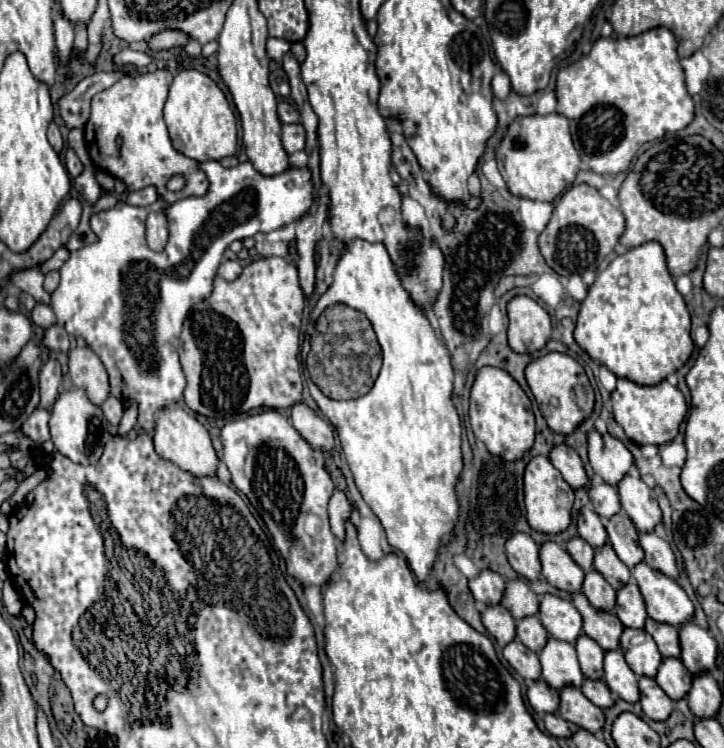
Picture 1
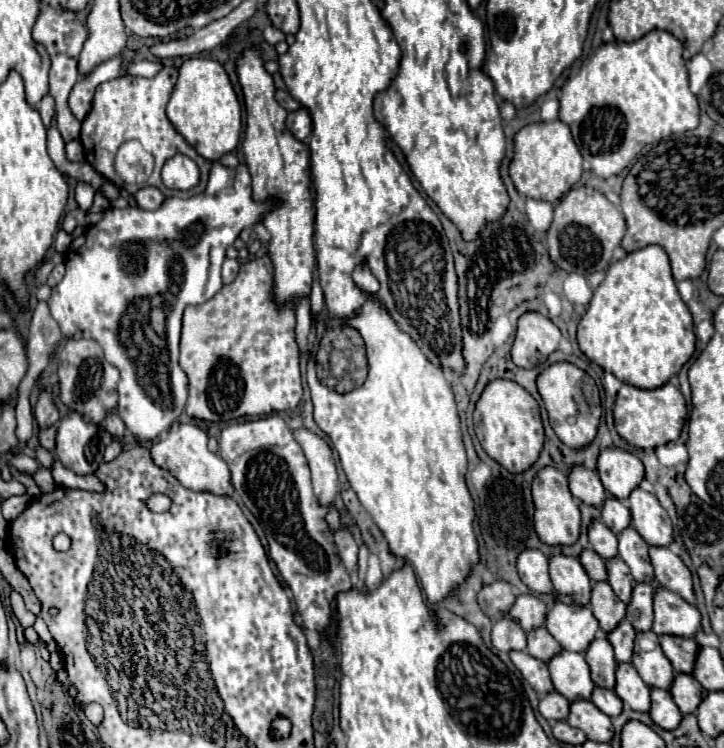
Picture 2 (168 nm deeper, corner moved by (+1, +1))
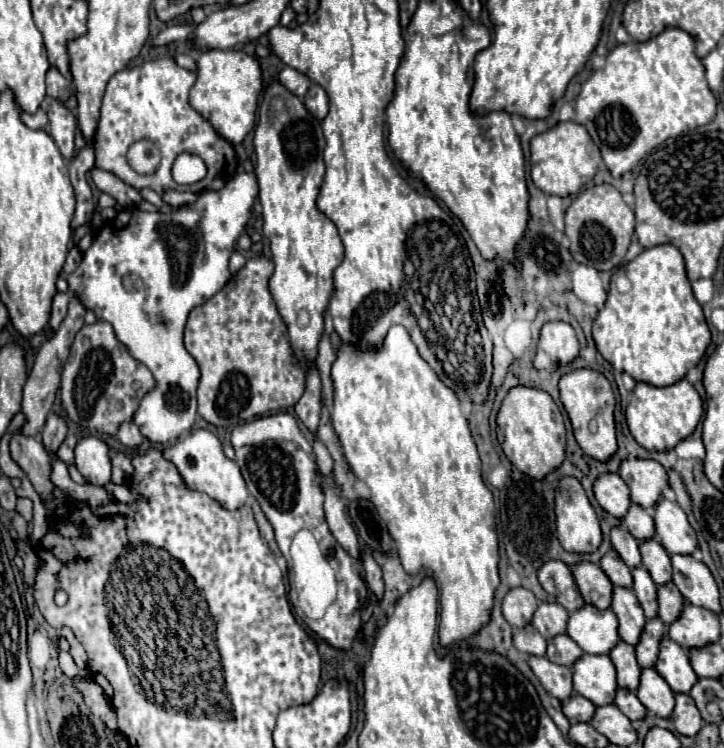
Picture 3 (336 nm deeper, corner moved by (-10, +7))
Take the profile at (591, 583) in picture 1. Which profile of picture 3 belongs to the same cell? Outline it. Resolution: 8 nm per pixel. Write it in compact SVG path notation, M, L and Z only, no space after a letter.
M613 587L611 609L615 611L619 621L619 637L625 643L635 645L639 641L639 631L643 629L643 623L645 623L643 609L639 607L635 593L627 587Z

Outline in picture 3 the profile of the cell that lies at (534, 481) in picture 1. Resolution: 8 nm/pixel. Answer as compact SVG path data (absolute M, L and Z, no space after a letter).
M563 477L555 489L555 525L557 525L557 537L559 543L567 551L575 553L593 553L601 545L601 527L599 519L581 487L581 483L575 477Z

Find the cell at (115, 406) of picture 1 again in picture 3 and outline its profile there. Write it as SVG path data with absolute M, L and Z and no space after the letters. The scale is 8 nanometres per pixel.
M125 421L121 423L119 431L117 431L117 439L125 445L125 447L137 447L143 443L143 435L139 431L139 427L133 421Z

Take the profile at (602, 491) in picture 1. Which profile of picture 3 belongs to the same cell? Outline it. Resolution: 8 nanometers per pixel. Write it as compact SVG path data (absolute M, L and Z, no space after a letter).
M631 505L627 515L623 517L623 523L627 525L627 529L631 531L631 535L637 541L649 539L655 535L655 523L651 523L651 511L641 507L641 505Z

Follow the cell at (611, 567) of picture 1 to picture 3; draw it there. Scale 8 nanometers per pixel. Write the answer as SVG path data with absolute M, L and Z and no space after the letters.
M643 565L633 567L631 575L633 575L633 593L637 595L645 615L649 619L653 619L655 617L655 591L657 591L657 585L651 579L651 575L647 575L647 569Z

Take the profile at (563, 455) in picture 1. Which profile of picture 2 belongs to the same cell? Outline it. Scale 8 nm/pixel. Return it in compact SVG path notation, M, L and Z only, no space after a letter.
M576 465L572 471L570 471L570 491L574 497L578 497L582 503L586 505L592 505L592 507L598 507L604 505L604 497L606 497L606 491L602 487L602 481L598 477L596 471L590 471L590 469L584 469L580 465Z

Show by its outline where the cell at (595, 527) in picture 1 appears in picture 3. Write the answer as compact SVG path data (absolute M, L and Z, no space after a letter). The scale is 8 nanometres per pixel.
M617 525L611 529L611 543L613 543L613 549L619 553L619 557L629 567L637 567L641 563L639 549L637 549L639 541L623 525Z

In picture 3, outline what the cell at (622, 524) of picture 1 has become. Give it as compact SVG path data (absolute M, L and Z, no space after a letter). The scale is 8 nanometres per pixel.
M651 537L639 543L639 551L643 557L643 567L649 571L653 581L657 585L671 581L671 559L669 553L663 549L663 545Z

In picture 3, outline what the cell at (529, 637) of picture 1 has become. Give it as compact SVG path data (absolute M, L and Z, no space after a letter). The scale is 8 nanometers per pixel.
M565 633L555 635L551 639L547 639L547 659L557 663L557 665L565 665L571 667L571 663L575 663L575 659L579 659L579 655L583 655L581 647Z

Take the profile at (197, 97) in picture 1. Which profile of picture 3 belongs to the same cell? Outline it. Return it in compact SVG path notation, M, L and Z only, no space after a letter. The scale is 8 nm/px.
M209 49L197 59L197 81L191 87L189 103L231 145L241 143L255 127L257 95L261 91L261 67L255 57L237 49Z

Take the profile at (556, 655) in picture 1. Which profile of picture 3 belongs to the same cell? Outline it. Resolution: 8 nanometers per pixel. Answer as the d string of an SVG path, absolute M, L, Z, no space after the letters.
M581 655L573 663L573 691L591 699L595 705L613 703L617 683L611 659L607 655Z

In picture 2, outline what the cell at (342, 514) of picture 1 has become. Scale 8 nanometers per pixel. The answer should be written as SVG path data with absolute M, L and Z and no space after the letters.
M340 529L334 535L336 547L338 547L338 555L342 559L342 563L346 565L348 571L358 571L358 543L354 539L354 535L348 529Z

